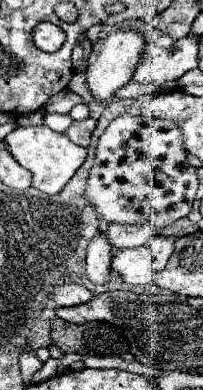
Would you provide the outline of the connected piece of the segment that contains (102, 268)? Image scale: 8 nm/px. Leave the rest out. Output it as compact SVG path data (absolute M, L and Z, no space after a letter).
M100 231L94 235L94 239L88 245L88 255L86 255L86 275L92 283L96 285L106 285L108 283L108 273L110 273L110 259L112 259L112 247Z

